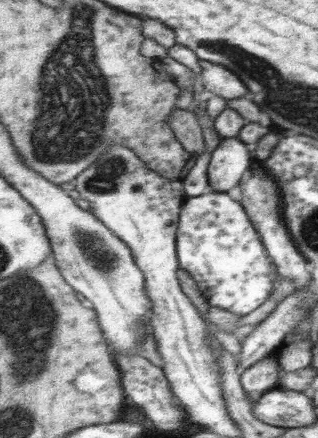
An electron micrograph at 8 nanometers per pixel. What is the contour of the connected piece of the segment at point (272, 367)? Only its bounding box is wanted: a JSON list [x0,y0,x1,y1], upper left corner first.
[239,354,280,393]

